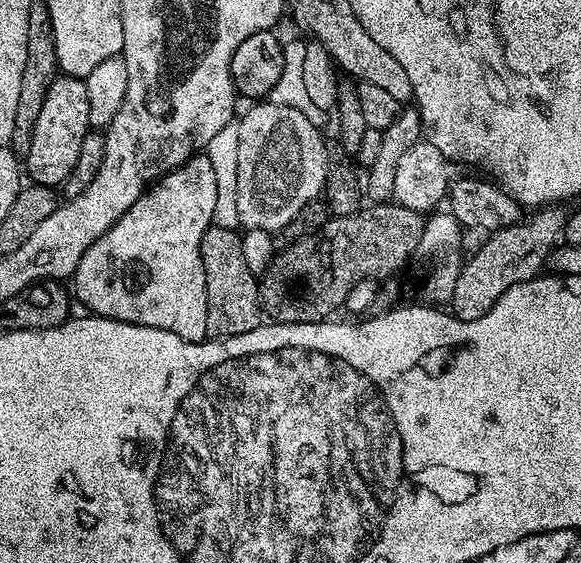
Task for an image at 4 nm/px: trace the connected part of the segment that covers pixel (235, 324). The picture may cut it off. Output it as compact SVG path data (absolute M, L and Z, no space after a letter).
M211 224L202 235L200 244L202 267L206 271L206 331L208 337L219 339L246 335L262 324L260 283L257 274L250 271L242 252L242 236L235 229Z

